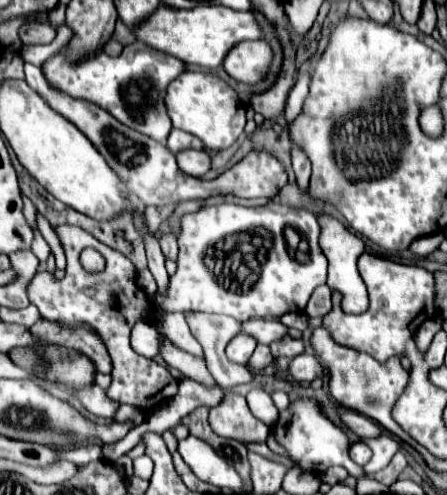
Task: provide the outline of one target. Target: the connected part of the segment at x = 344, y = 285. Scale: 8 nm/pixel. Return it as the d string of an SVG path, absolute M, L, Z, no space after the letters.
M319 217L319 223L321 223L321 239L319 239L319 245L329 261L329 277L327 277L327 285L339 293L343 293L343 303L341 307L347 311L347 313L363 313L367 307L369 307L369 299L367 299L367 289L365 289L365 283L357 271L357 259L359 255L365 251L365 245L363 241L353 235L351 231L347 231L337 219L333 217Z

